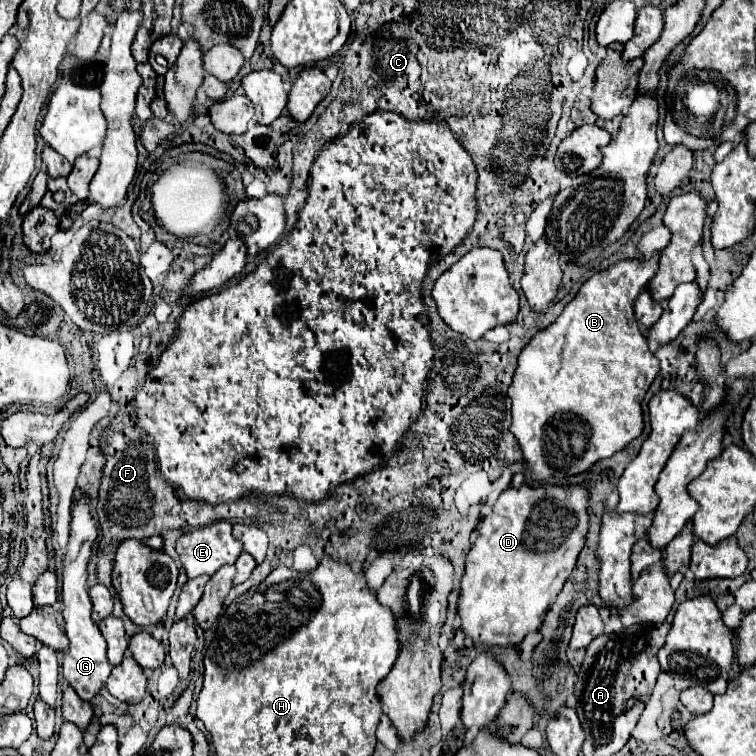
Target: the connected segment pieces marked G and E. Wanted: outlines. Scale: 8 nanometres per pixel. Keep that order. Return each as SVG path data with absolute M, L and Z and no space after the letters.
M81 499L73 509L71 509L71 535L69 535L69 545L67 545L67 555L63 559L65 571L63 571L63 617L65 617L65 631L69 637L69 651L65 653L63 659L63 677L69 681L69 685L77 691L77 695L83 701L91 701L99 689L105 685L109 673L111 673L111 665L107 659L107 643L97 627L97 623L91 619L93 615L93 603L89 597L89 589L87 589L87 561L91 557L91 543L97 537L95 531L95 523L89 515L89 507L87 507L87 499Z
M215 521L207 527L185 533L177 541L177 553L189 579L213 575L223 565L235 565L243 547L231 535L229 521Z

